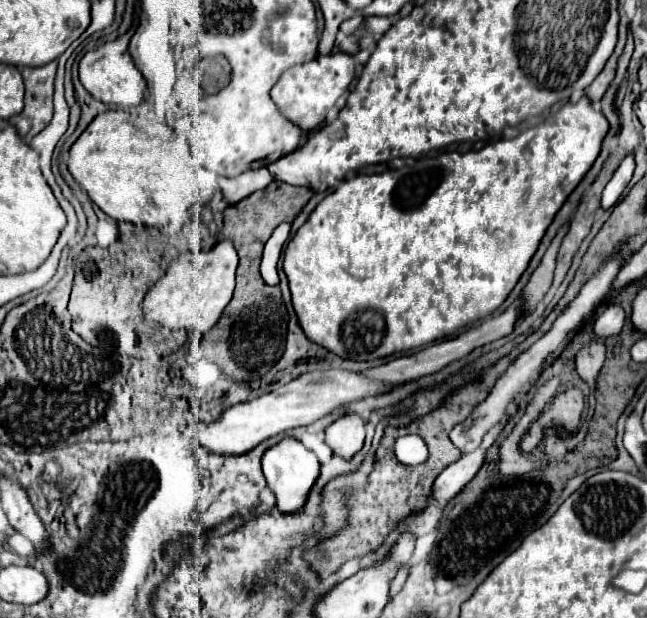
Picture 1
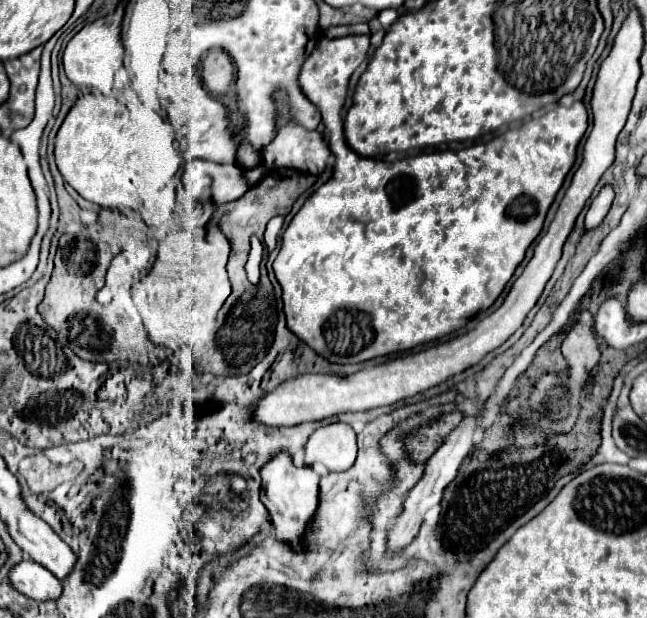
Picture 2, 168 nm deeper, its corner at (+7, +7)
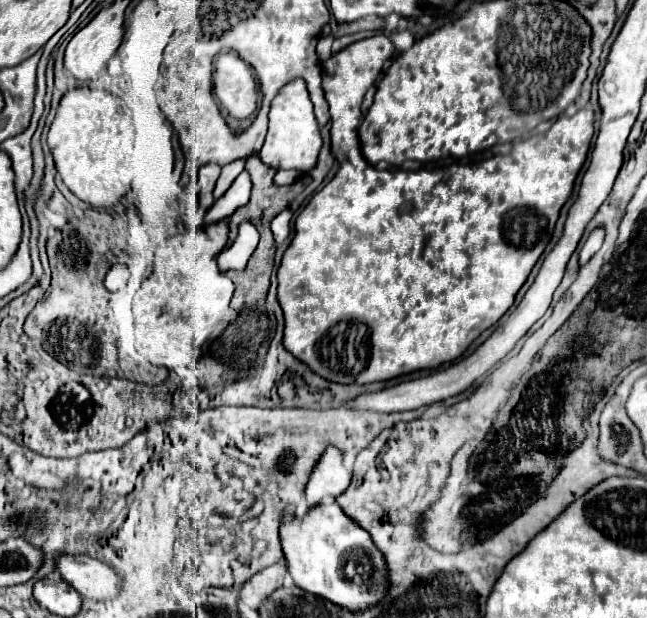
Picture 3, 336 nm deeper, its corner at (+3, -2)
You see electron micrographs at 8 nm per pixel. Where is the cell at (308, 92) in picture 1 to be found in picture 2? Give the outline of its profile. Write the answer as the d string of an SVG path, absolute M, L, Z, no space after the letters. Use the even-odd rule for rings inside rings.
M347 35L347 37L339 37L339 39L321 39L301 67L301 75L299 75L301 87L303 87L305 95L319 107L319 111L323 115L323 125L327 129L327 137L331 137L329 139L331 153L337 157L337 163L335 163L331 179L327 183L323 183L291 219L289 227L285 229L285 233L281 237L283 241L281 241L279 255L273 263L275 277L283 289L283 309L285 309L285 317L287 317L287 327L303 343L307 343L311 349L315 349L315 353L321 353L327 361L333 361L333 363L363 363L363 361L369 361L375 357L409 351L417 345L425 345L425 343L437 341L453 331L459 331L461 327L467 325L467 321L473 315L477 315L483 309L489 309L495 303L495 299L501 295L501 291L505 289L505 285L511 279L511 275L515 273L517 265L523 261L527 247L541 233L545 215L547 215L557 191L561 189L567 173L571 171L571 167L575 163L577 145L579 145L581 137L585 135L587 121L589 121L585 105L581 101L575 101L571 107L557 107L557 109L545 113L543 117L537 117L537 119L523 123L517 129L509 129L503 135L491 139L489 143L473 145L473 141L457 141L457 143L451 143L453 151L447 149L447 145L433 145L427 149L411 149L409 153L393 153L393 155L389 155L389 161L365 159L361 155L355 155L353 149L349 149L349 145L345 143L343 113L341 111L345 107L349 79L351 79L353 71L367 57L369 39L371 39L369 35Z

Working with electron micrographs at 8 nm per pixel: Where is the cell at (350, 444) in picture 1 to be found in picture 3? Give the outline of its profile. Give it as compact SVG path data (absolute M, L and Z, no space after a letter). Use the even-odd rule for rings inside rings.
M327 446L315 464L309 484L307 502L309 506L319 504L323 498L337 498L351 484L351 470L343 462L343 452L337 446Z

